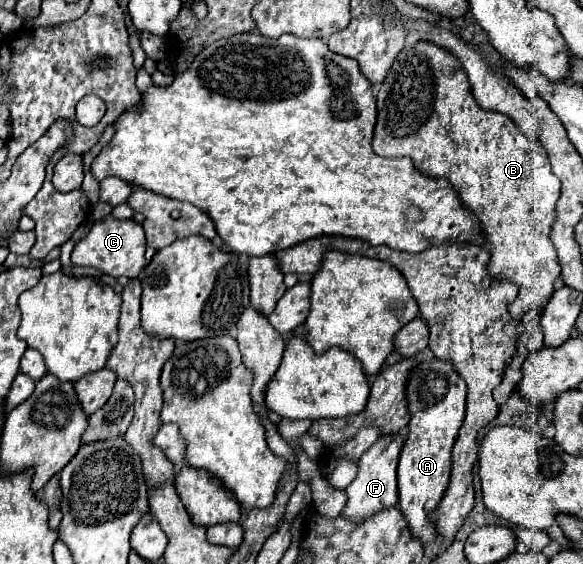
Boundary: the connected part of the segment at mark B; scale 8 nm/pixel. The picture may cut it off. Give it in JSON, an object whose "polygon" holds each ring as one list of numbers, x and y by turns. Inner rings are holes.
{"polygon":[[419,41,407,45,399,53,387,73,387,79,379,85,377,125,371,145,375,153,383,157,409,157,413,159,415,169,425,177,445,179,453,185,461,203,477,217,481,235,491,245,487,275,501,281,507,279,519,287,515,301,509,303,509,315,513,319,521,319,527,311,535,309,537,317,541,317,545,303,555,291,553,281,561,273,557,253,549,241,551,225,555,221,553,207,559,199,559,179,551,173,541,141,521,135,513,119,507,115,481,109,471,95,467,73,459,59,437,45]]}

